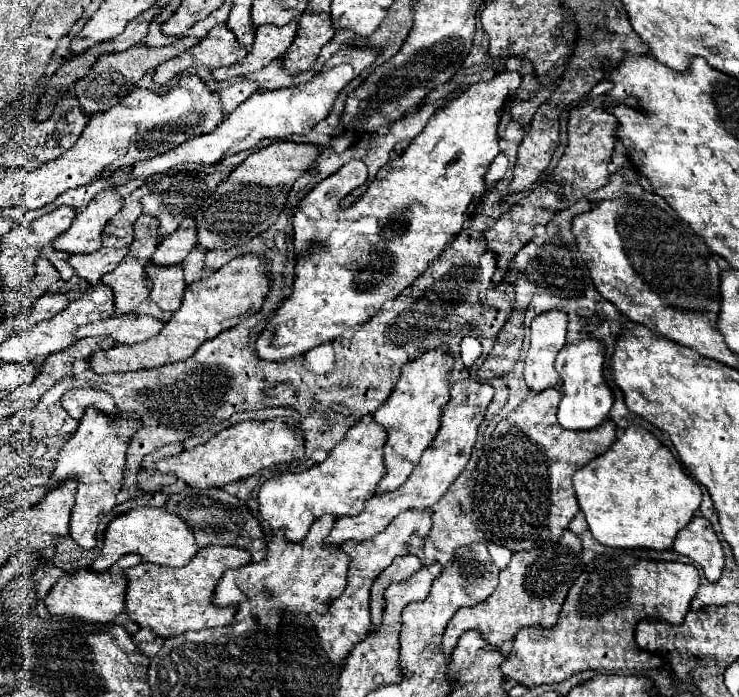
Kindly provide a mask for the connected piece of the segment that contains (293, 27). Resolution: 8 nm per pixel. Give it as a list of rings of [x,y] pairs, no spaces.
[[[297,21],[287,23],[285,27],[259,27],[255,33],[253,49],[247,57],[231,67],[221,67],[213,70],[216,81],[226,80],[235,76],[245,76],[263,69],[271,61],[285,55],[289,45],[293,43],[297,33]]]

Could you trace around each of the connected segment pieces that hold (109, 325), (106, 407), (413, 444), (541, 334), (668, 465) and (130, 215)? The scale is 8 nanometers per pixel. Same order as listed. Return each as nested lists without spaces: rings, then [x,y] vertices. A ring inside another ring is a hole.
[[[133,311],[129,315],[87,323],[77,331],[77,339],[91,337],[91,335],[111,335],[117,343],[133,345],[155,337],[161,331],[161,327],[163,327],[161,319]]]
[[[71,389],[61,397],[61,405],[73,419],[79,419],[79,409],[85,407],[97,407],[107,415],[117,411],[113,397],[97,389]]]
[[[441,345],[433,351],[423,353],[415,361],[407,363],[401,369],[399,381],[393,387],[391,395],[387,401],[375,411],[375,421],[383,425],[389,433],[387,443],[385,443],[385,467],[387,473],[381,479],[377,493],[387,493],[395,491],[401,487],[407,477],[411,475],[413,467],[419,463],[421,453],[431,445],[435,439],[439,425],[441,425],[441,413],[445,409],[445,403],[449,403],[451,393],[449,393],[449,375],[453,371],[453,357],[447,351],[447,345]]]
[[[551,309],[531,321],[531,345],[525,359],[525,383],[539,393],[549,387],[559,387],[561,379],[553,361],[565,345],[567,315],[561,309]]]
[[[631,425],[617,437],[617,441],[597,459],[577,469],[573,475],[573,487],[581,511],[587,517],[587,525],[593,537],[609,547],[651,547],[669,549],[677,533],[695,517],[701,505],[701,487],[683,473],[673,453],[647,429]]]
[[[149,185],[135,189],[129,197],[123,199],[123,209],[105,225],[103,231],[103,247],[127,247],[133,243],[133,223],[143,213],[141,197],[149,193]]]

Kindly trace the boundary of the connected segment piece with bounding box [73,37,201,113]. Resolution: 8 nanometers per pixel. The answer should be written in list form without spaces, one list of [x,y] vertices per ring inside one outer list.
[[[183,37],[171,45],[165,47],[147,47],[147,45],[135,45],[129,51],[121,51],[121,53],[109,53],[109,55],[101,55],[101,59],[97,59],[97,63],[89,69],[89,73],[79,79],[75,83],[75,95],[79,99],[79,105],[83,107],[83,111],[87,113],[101,113],[107,111],[109,107],[121,103],[121,99],[135,87],[135,83],[147,75],[149,71],[153,71],[159,63],[175,57],[179,51],[185,51],[193,45],[197,45],[201,39],[197,37]]]

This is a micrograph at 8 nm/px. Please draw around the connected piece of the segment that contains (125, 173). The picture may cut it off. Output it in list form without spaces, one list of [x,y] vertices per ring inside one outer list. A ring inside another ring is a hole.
[[[345,47],[345,49],[337,51],[329,61],[325,61],[323,71],[317,73],[311,81],[299,83],[293,87],[273,89],[273,91],[257,91],[243,105],[239,105],[231,115],[227,115],[225,121],[213,133],[193,137],[191,141],[183,143],[181,147],[175,147],[175,149],[171,149],[163,155],[157,155],[149,161],[137,163],[135,169],[119,169],[111,175],[111,179],[113,179],[113,183],[123,183],[131,177],[147,179],[149,175],[161,175],[181,163],[215,165],[229,155],[235,155],[245,149],[253,149],[263,139],[283,139],[287,135],[307,135],[311,131],[311,127],[315,127],[319,121],[327,119],[341,89],[349,81],[359,77],[367,67],[371,67],[371,63],[377,59],[377,55],[379,55],[377,47]]]

